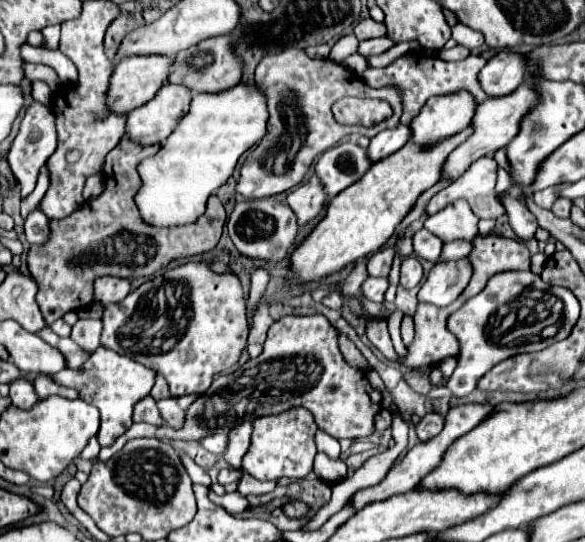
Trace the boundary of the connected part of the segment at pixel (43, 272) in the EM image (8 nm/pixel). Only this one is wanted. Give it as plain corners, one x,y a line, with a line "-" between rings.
124,137
106,157
106,187
102,195
86,201
72,215
50,221
50,235
44,245
30,245
28,271
38,283
36,301
48,325
64,317
64,313
68,311
88,307
92,303
92,283
100,275
132,279
150,277
174,259
186,259
210,251
218,245
226,211
216,195
208,199
204,217
200,217
192,225
160,229
144,225
144,221
140,221
138,209
134,205
134,193
140,187
136,165
142,159
152,157
158,149
158,143
144,147

